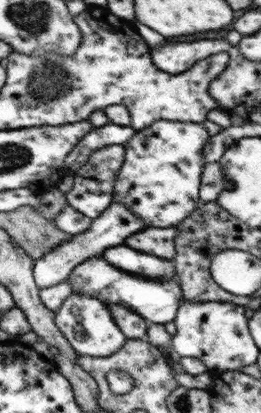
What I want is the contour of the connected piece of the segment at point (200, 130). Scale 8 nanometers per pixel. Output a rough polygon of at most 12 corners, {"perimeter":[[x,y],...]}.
{"perimeter":[[157,120],[124,144],[114,200],[145,228],[199,207],[202,123]]}

